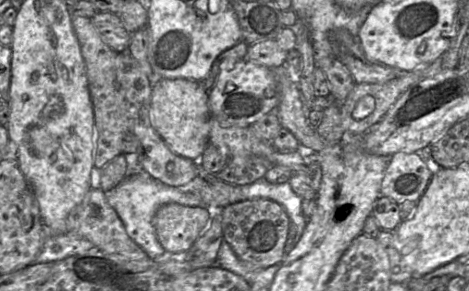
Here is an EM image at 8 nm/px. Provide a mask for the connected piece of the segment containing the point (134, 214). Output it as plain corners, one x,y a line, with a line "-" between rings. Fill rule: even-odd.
144,171
130,172
121,183
106,193
109,204
122,220
128,235
155,261
164,261
172,256
180,256
168,253
157,238
153,225
153,218
157,209
170,203
206,207
204,202
195,194
183,192
178,187
166,185
150,177

